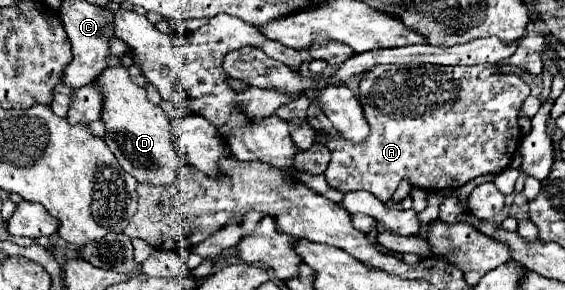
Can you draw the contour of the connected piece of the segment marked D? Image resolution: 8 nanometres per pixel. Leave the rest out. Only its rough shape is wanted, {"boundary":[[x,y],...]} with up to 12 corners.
{"boundary":[[124,67],[94,81],[104,141],[138,181],[184,165],[170,119]]}

